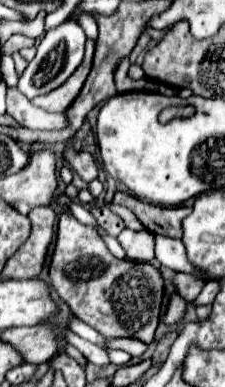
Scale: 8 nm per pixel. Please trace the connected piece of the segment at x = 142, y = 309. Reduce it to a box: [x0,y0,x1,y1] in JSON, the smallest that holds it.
[49,213,163,345]

